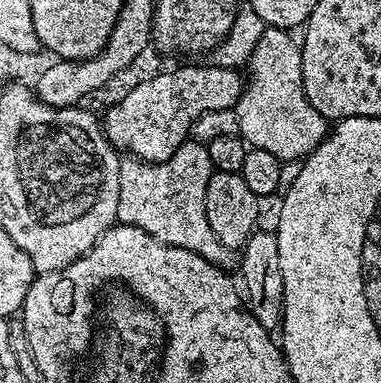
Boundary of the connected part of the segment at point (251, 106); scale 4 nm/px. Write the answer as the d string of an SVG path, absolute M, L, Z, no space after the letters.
M274 27L264 28L257 47L249 60L249 70L245 77L243 94L235 104L236 122L239 125L239 136L247 142L252 149L269 151L280 163L284 161L299 160L308 157L312 151L322 143L329 132L329 123L317 111L313 111L313 103L305 95L303 86L303 72L301 71L301 55L303 54L300 42L291 38L292 34L286 29Z

